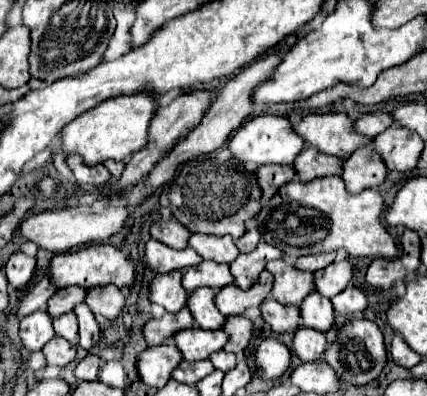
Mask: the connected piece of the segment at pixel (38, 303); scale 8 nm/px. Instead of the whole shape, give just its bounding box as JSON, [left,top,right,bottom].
[16,279,56,321]

